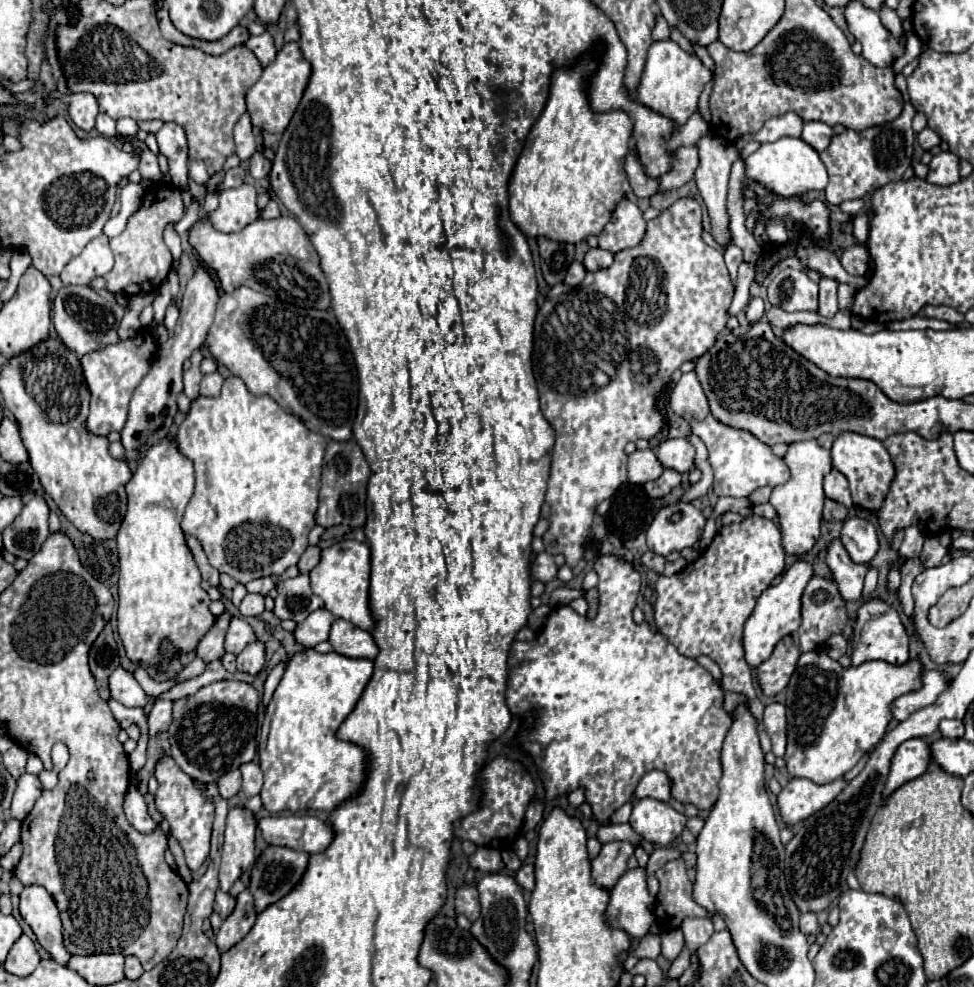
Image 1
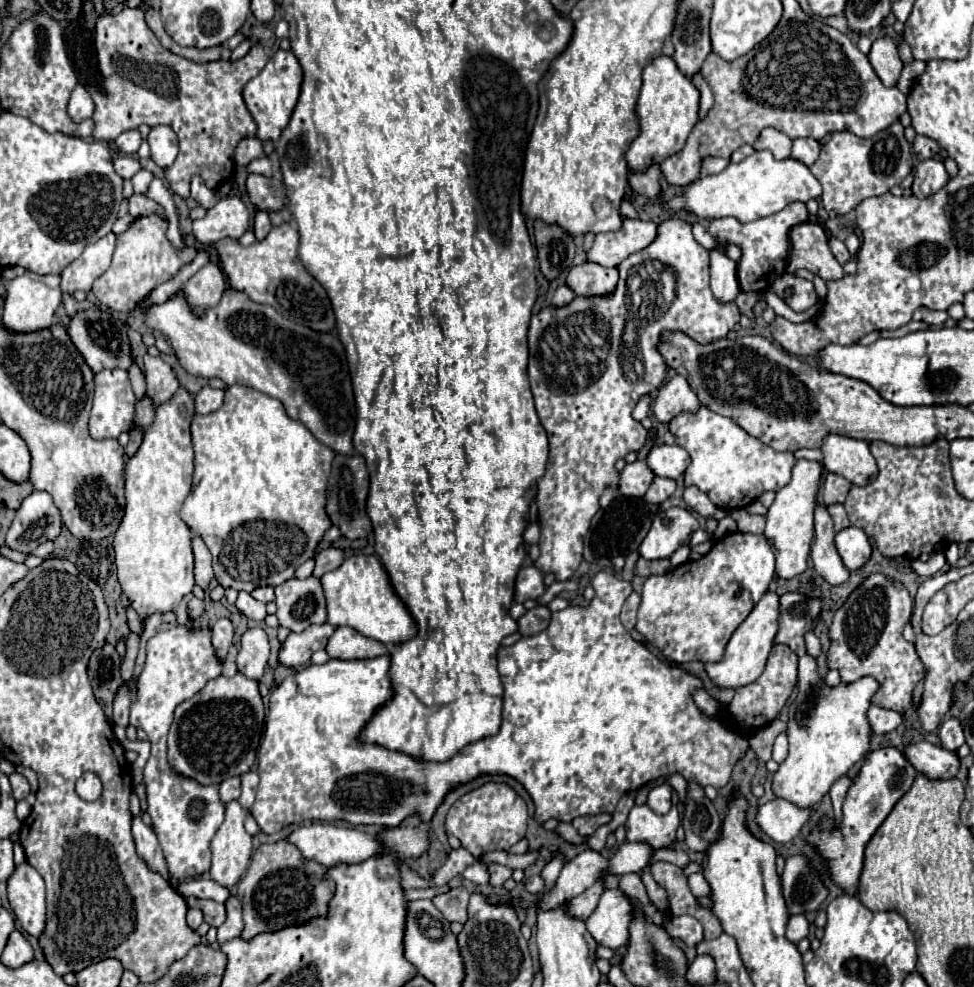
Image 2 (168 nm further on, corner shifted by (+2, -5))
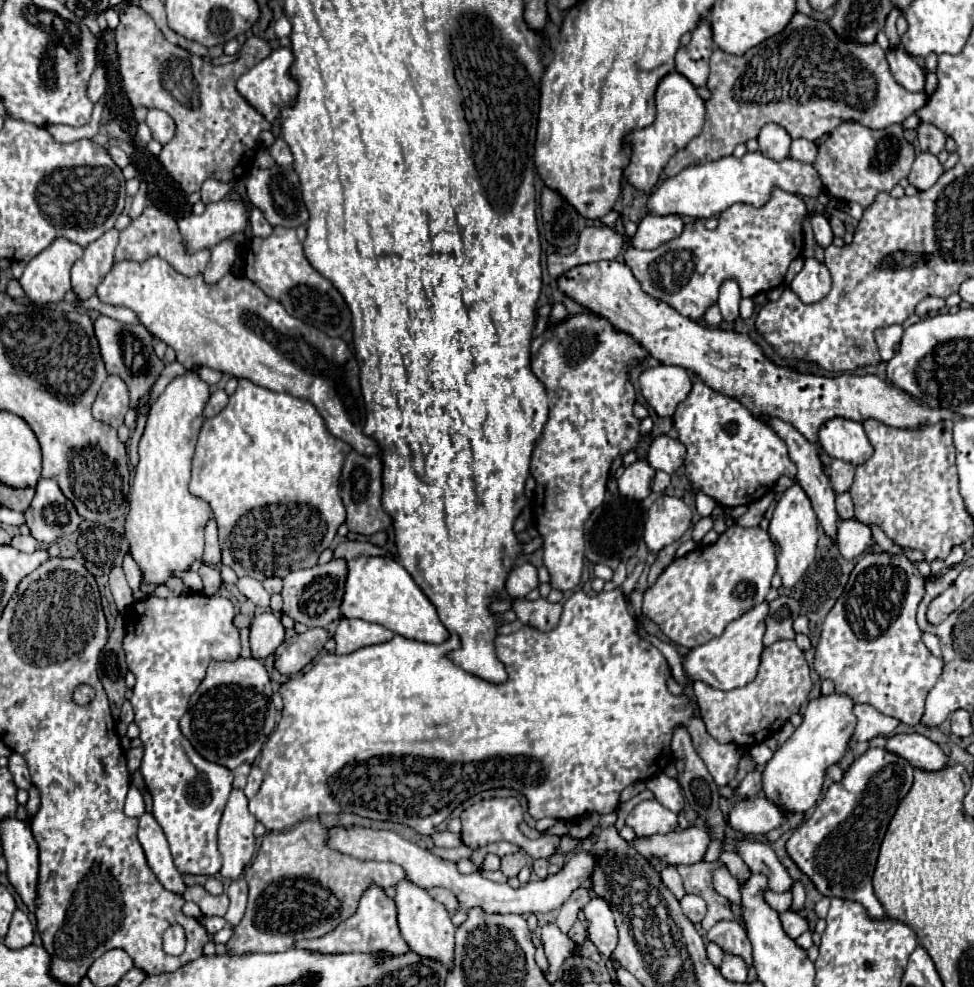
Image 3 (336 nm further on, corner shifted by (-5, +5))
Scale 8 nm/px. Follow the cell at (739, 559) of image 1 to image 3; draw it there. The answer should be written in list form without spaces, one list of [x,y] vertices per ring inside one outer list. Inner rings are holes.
[[[734,525],[726,529],[714,545],[696,547],[692,553],[674,559],[660,573],[656,583],[646,589],[642,613],[646,619],[654,621],[670,641],[692,649],[696,645],[708,643],[714,637],[720,637],[730,621],[750,611],[758,601],[764,601],[770,591],[770,581],[774,573],[776,573],[776,545],[772,543],[768,531],[760,527]]]

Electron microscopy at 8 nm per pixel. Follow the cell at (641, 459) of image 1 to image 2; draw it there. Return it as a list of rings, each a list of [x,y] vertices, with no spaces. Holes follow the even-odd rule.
[[[635,461],[631,465],[625,465],[619,479],[619,493],[625,497],[643,497],[653,479],[655,475],[645,461]]]

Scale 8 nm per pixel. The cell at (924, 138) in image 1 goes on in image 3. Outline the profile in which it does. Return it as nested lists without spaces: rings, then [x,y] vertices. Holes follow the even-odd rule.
[[[920,123],[918,141],[920,141],[920,149],[922,151],[930,151],[930,153],[938,155],[944,149],[946,137],[944,137],[944,133],[938,127],[928,125],[928,123]]]

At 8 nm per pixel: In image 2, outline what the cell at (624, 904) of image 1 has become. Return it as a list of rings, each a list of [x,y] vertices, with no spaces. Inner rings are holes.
[[[621,889],[605,891],[597,909],[585,919],[587,931],[593,939],[609,949],[619,949],[629,939],[629,925],[633,919],[633,905]]]

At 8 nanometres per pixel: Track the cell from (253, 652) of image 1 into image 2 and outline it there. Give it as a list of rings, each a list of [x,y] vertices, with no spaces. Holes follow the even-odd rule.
[[[261,627],[247,629],[241,637],[241,649],[237,655],[239,673],[249,679],[261,679],[269,659],[269,639]]]

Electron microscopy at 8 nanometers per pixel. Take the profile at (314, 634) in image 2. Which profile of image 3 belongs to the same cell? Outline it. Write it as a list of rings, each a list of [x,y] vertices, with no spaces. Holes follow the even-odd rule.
[[[312,627],[306,633],[286,639],[274,653],[276,669],[284,675],[298,673],[322,651],[328,639],[330,639],[330,633],[322,627]]]

